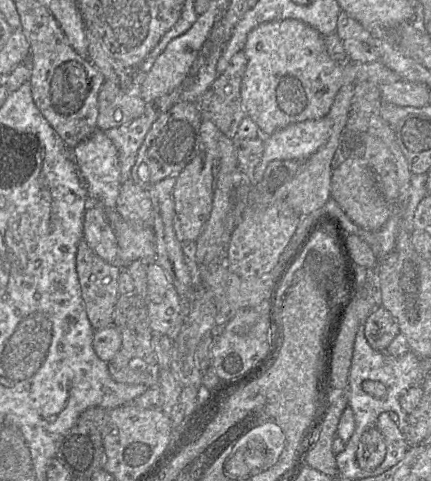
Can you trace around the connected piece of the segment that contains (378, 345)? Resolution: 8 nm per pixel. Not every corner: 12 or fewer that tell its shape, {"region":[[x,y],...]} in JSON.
{"region":[[383,305],[365,322],[376,351],[387,349],[400,328]]}

